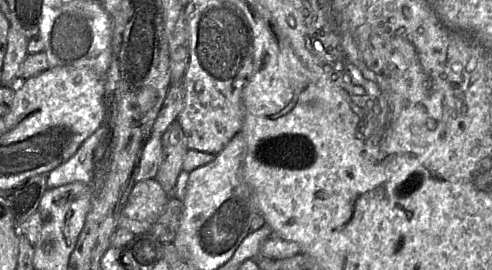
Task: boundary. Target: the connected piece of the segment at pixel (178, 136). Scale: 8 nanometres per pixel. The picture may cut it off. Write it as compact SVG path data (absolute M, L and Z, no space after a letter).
M177 119L162 136L162 157L155 177L162 189L170 196L173 196L188 150L186 138Z

